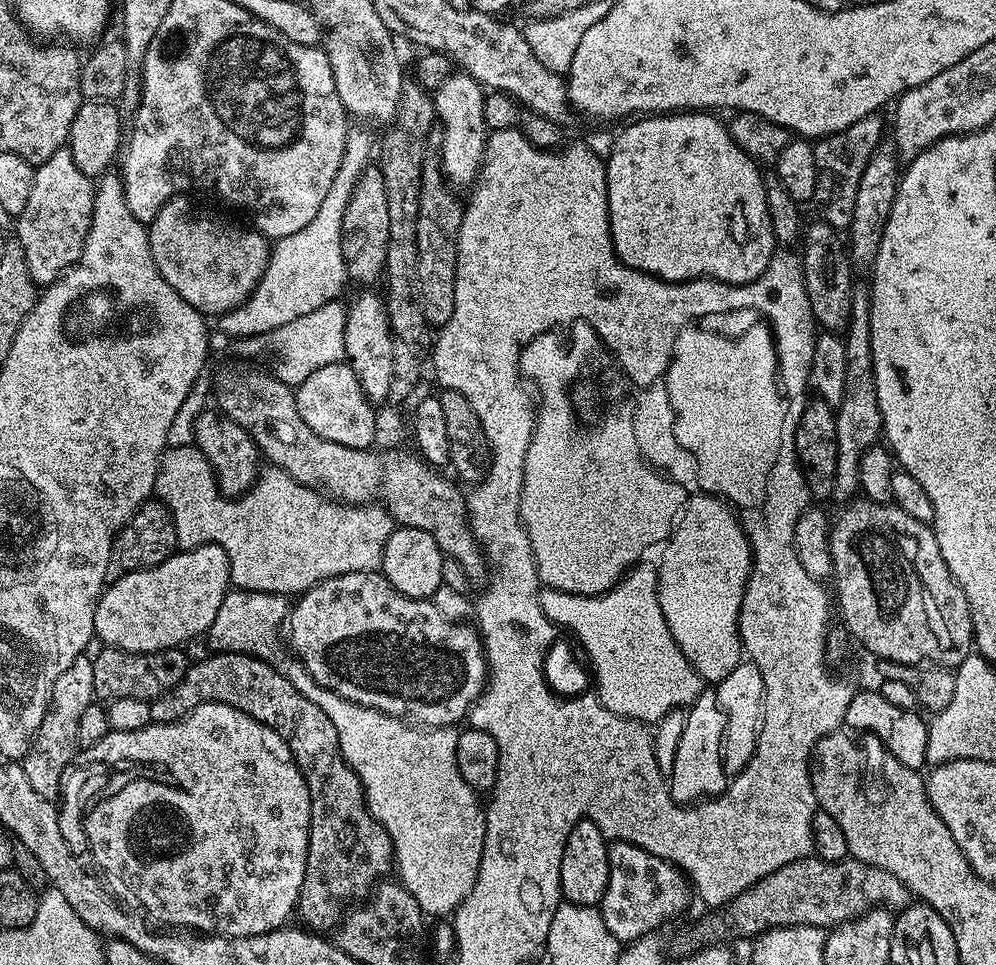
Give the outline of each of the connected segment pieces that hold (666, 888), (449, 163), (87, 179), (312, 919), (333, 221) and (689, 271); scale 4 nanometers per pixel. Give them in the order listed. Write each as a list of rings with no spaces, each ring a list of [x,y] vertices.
[[[621,840],[609,843],[608,861],[610,878],[598,907],[606,930],[621,942],[655,933],[659,924],[674,919],[687,906],[690,881],[675,864]]]
[[[450,74],[434,92],[434,105],[440,132],[438,155],[440,166],[444,170],[449,185],[475,185],[480,175],[480,165],[484,163],[484,147],[490,135],[486,118],[482,118],[482,106],[486,95],[473,76],[467,74]]]
[[[68,147],[58,149],[46,162],[35,165],[34,186],[26,210],[15,217],[15,239],[22,246],[26,270],[38,286],[53,284],[58,277],[80,261],[80,255],[90,230],[96,189],[93,177],[82,174],[74,166]]]
[[[216,652],[211,654],[205,660],[189,663],[186,674],[180,682],[170,690],[166,690],[166,694],[162,694],[158,699],[150,703],[150,718],[153,724],[169,724],[180,719],[181,716],[199,706],[199,704],[225,704],[226,706],[234,706],[234,710],[242,710],[242,714],[246,714],[250,718],[254,718],[258,722],[262,722],[266,726],[273,728],[275,732],[288,744],[292,756],[296,759],[296,765],[300,768],[300,772],[306,778],[306,786],[310,790],[310,838],[308,839],[308,853],[306,854],[306,874],[302,878],[302,890],[300,897],[296,903],[296,912],[298,913],[299,923],[308,930],[324,930],[320,928],[335,929],[345,915],[346,909],[353,902],[360,902],[371,893],[377,884],[385,879],[387,872],[391,873],[394,868],[394,853],[392,850],[392,839],[390,834],[386,834],[386,830],[379,822],[370,814],[368,803],[364,797],[364,787],[358,778],[354,769],[344,760],[343,754],[338,746],[338,730],[334,730],[334,722],[330,722],[330,718],[326,718],[326,714],[322,714],[319,706],[314,706],[314,702],[310,702],[310,698],[306,698],[306,694],[302,694],[298,690],[294,690],[294,686],[290,686],[290,682],[282,674],[278,674],[278,670],[274,670],[274,666],[270,666],[265,660],[258,659],[257,656],[250,656],[247,652]]]
[[[353,127],[348,133],[346,150],[342,158],[342,166],[338,166],[338,174],[334,174],[334,182],[330,182],[330,191],[326,194],[318,209],[318,214],[308,225],[302,226],[294,234],[286,234],[286,238],[275,241],[268,254],[268,265],[258,282],[258,286],[248,295],[248,301],[240,307],[223,313],[219,317],[220,332],[224,336],[239,338],[241,336],[257,336],[263,332],[273,332],[278,326],[286,326],[286,322],[294,322],[294,318],[302,318],[302,314],[310,314],[318,310],[318,306],[326,306],[331,300],[340,300],[343,297],[344,284],[349,283],[346,262],[342,258],[342,218],[346,214],[346,202],[350,202],[350,194],[354,194],[354,186],[358,178],[369,167],[368,155],[374,152],[374,140],[364,136],[360,128]]]
[[[704,110],[645,115],[632,122],[637,122],[637,124],[632,124],[629,128],[622,130],[619,129],[614,142],[614,150],[606,162],[608,169],[606,174],[608,217],[610,218],[610,234],[616,256],[626,266],[639,272],[645,272],[647,276],[657,276],[660,280],[665,280],[667,284],[681,284],[687,280],[717,280],[723,284],[749,284],[757,280],[767,270],[778,248],[770,226],[770,214],[766,206],[766,190],[764,189],[761,165],[750,159],[740,149],[738,142],[734,142],[734,138],[728,132],[727,123],[723,119],[721,121],[715,120],[712,116],[715,115]]]

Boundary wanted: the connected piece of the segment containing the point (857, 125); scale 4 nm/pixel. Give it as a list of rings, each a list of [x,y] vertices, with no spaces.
[[[880,114],[867,116],[854,122],[854,126],[846,126],[846,130],[815,141],[816,167],[836,183],[836,189],[829,194],[822,212],[822,219],[832,228],[846,230],[854,218],[854,194],[858,194],[858,178],[862,178],[862,170],[866,170],[870,154],[885,139],[882,117]]]

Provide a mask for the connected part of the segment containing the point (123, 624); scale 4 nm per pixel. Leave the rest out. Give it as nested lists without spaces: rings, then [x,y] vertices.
[[[203,544],[197,548],[177,550],[158,566],[120,576],[105,587],[94,610],[95,639],[101,640],[101,645],[127,652],[157,652],[187,645],[187,640],[195,636],[203,637],[207,633],[231,584],[230,562],[222,546]]]

